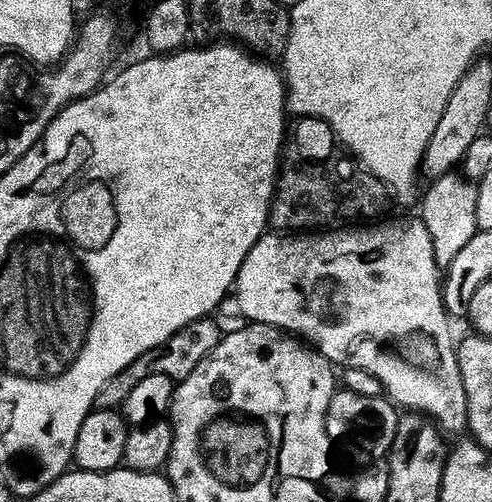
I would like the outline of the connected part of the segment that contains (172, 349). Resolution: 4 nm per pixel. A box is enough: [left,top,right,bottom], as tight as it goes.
[95,316,222,410]

